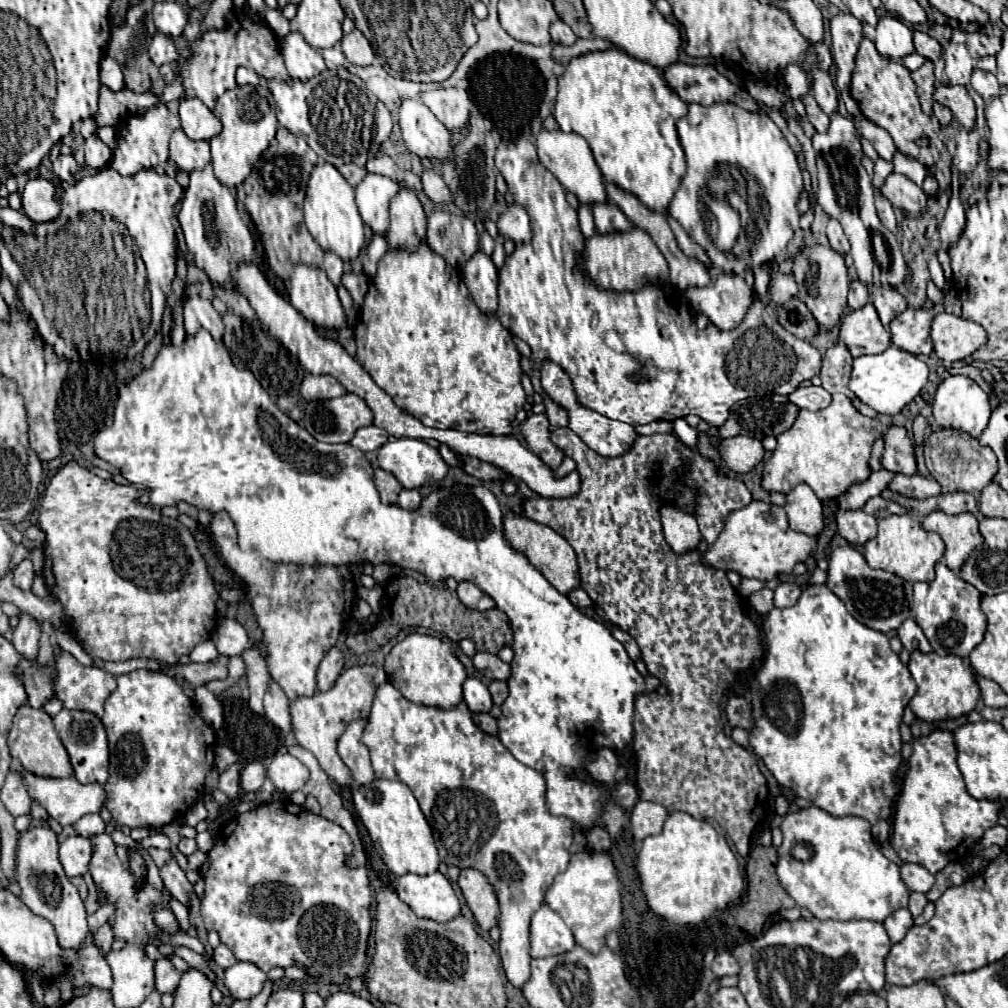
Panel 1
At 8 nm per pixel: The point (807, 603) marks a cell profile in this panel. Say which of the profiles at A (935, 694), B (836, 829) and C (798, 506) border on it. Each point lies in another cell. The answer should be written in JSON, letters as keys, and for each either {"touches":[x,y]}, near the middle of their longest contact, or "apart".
{"A":{"touches":[914,682]},"B":{"touches":[844,815]},"C":"apart"}

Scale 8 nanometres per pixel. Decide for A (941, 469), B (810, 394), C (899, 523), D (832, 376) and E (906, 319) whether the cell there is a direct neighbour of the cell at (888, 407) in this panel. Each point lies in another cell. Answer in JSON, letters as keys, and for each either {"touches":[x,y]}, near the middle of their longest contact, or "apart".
{"A":"apart","B":"apart","C":"apart","D":{"touches":[850,375]},"E":{"touches":[905,350]}}

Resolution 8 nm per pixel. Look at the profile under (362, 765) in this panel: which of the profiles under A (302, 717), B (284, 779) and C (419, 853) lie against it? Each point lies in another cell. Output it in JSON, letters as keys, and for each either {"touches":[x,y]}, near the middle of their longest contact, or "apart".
{"A":{"touches":[338,753]},"B":"apart","C":{"touches":[363,784]}}

